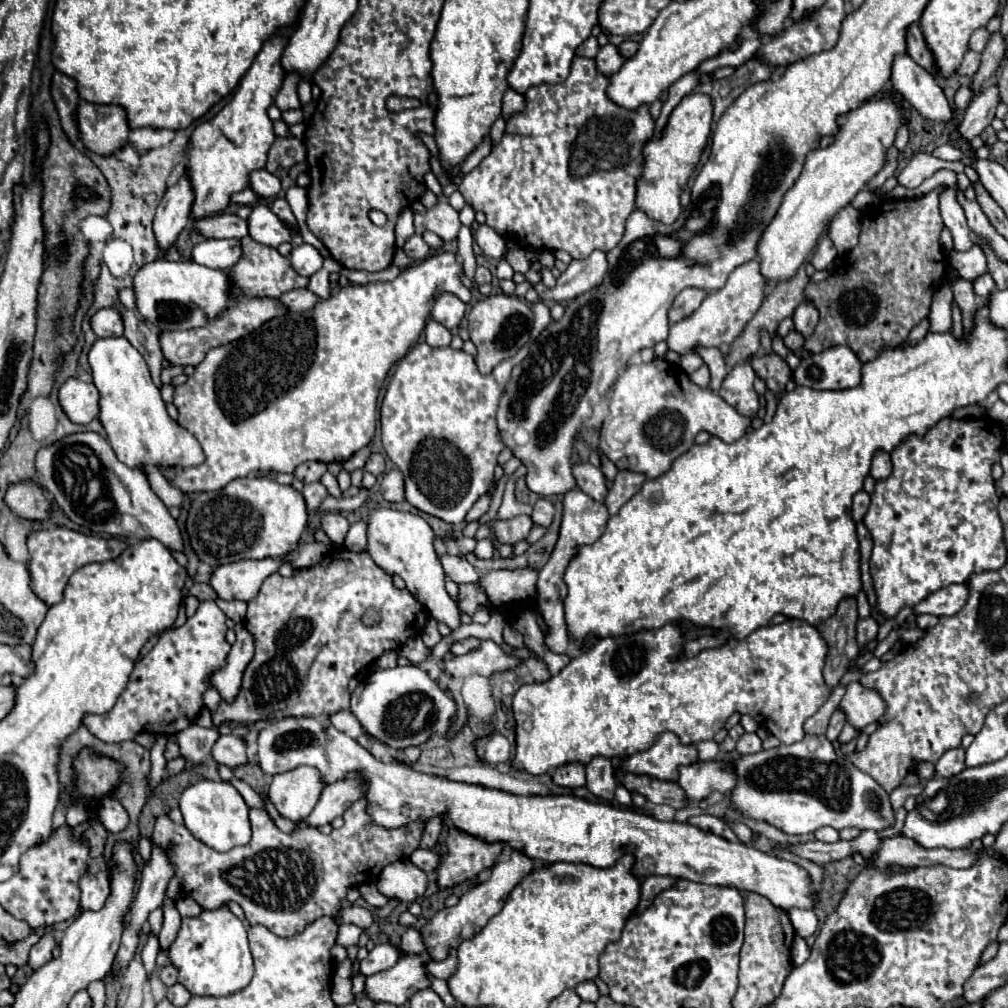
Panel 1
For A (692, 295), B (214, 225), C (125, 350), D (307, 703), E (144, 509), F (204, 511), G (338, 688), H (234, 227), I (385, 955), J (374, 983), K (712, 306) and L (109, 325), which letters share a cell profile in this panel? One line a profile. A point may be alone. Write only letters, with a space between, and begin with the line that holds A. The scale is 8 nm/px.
A
B H
C
D G
E
F
I
J
K
L

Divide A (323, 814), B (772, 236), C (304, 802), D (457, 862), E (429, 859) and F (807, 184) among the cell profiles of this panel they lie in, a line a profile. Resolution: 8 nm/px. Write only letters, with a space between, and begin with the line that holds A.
A
B F
C
D
E

